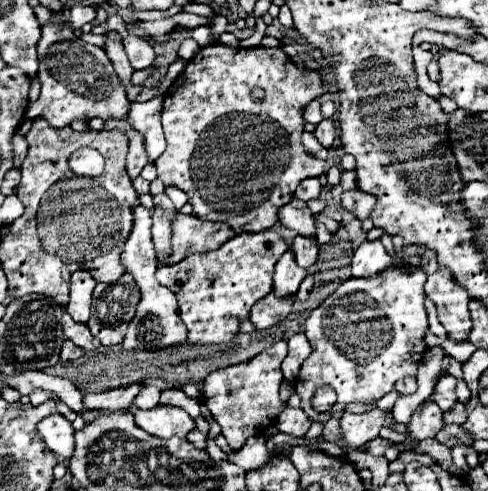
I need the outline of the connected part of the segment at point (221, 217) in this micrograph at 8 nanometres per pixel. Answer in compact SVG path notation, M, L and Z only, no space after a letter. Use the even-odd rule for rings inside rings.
M213 44L213 46L205 46L197 52L195 58L191 58L187 62L187 70L183 70L177 80L171 84L171 88L165 92L165 104L163 104L163 132L165 132L165 140L167 140L167 148L165 152L153 162L157 168L157 176L165 182L165 186L177 186L181 188L187 196L189 196L189 204L193 206L193 212L197 216L201 216L203 220L217 220L217 222L227 222L231 228L239 228L235 232L261 232L271 228L277 222L277 208L281 204L287 204L293 198L293 192L297 188L297 184L303 178L309 176L321 176L325 172L325 162L307 154L303 144L301 144L301 134L303 134L303 110L311 100L321 98L325 92L325 82L321 78L319 70L297 70L297 66L291 60L285 60L285 64L281 64L281 48L233 48L233 46L223 46L223 44ZM255 88L261 88L265 92L265 96L261 100L255 100L251 96L251 92Z

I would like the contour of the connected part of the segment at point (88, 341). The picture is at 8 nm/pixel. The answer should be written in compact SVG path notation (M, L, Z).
M63 310L63 318L61 318L61 326L63 326L63 332L65 332L65 338L69 338L73 344L81 346L83 350L93 350L97 340L91 336L87 324L79 324L79 322L73 322L69 312Z

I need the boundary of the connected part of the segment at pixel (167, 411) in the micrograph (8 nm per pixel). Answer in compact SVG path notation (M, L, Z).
M137 406L129 408L135 416L135 424L145 432L157 438L187 438L191 430L195 430L195 420L177 406L157 406L153 410L139 410Z

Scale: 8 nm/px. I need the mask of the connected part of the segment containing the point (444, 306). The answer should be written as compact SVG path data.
M439 266L425 282L427 298L437 306L439 322L445 326L447 334L453 340L467 340L471 328L469 316L469 294L457 280L447 272L447 268Z

